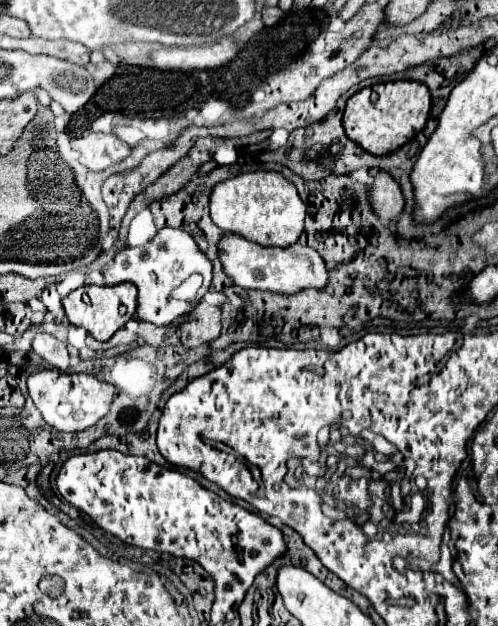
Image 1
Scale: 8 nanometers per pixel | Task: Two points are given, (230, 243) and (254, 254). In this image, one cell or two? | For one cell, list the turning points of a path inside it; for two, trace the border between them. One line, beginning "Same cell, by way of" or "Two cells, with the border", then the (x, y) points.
Same cell, by way of (242, 249)

